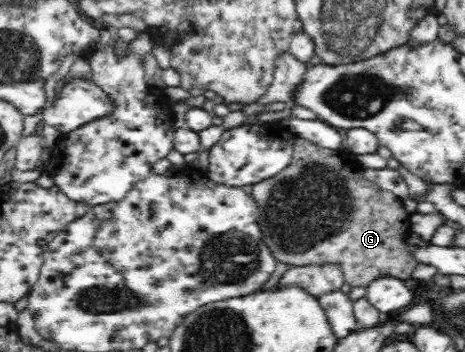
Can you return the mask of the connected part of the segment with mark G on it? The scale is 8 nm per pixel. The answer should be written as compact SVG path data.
M297 138L293 143L290 163L270 179L253 184L252 197L259 211L263 241L278 262L291 267L339 263L349 286L368 286L385 276L406 280L419 265L408 254L404 239L410 233L409 219L402 199L363 175L363 165L352 153L339 147L326 149L311 141Z

